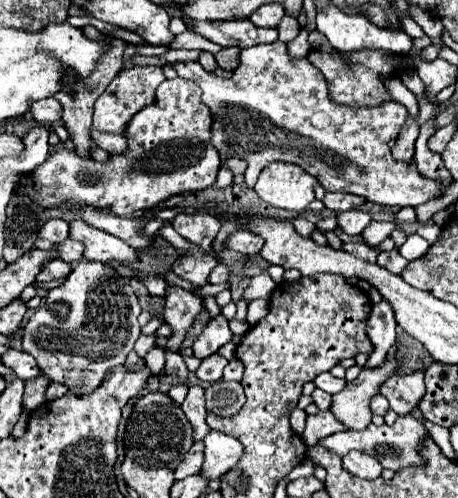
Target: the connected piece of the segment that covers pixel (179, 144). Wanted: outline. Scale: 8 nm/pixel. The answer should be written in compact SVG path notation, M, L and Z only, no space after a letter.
M181 77L163 81L155 91L155 101L131 117L123 135L127 149L121 155L109 155L105 163L81 159L67 149L53 151L43 165L31 171L31 187L17 187L17 191L31 197L41 209L91 205L129 217L137 211L149 211L173 195L203 191L217 179L221 159L211 145L211 111L201 101L201 89L195 81Z

